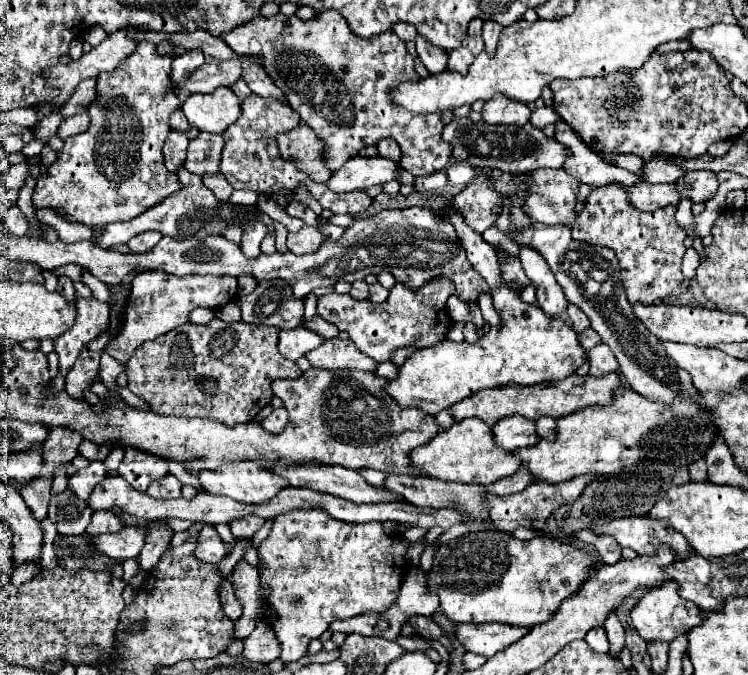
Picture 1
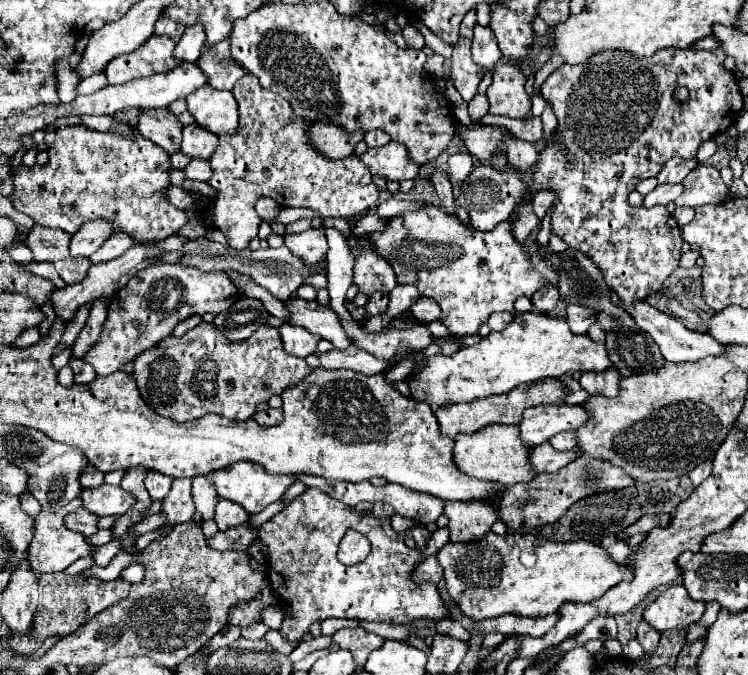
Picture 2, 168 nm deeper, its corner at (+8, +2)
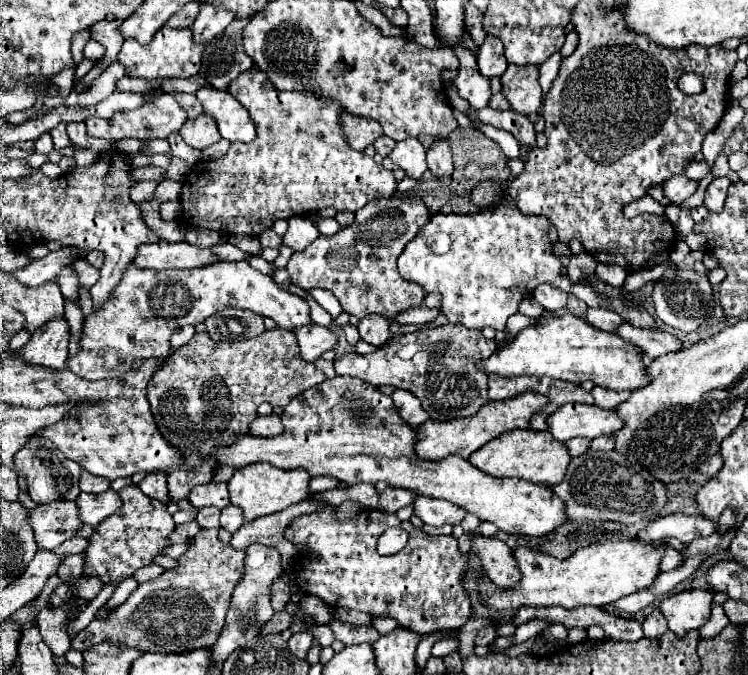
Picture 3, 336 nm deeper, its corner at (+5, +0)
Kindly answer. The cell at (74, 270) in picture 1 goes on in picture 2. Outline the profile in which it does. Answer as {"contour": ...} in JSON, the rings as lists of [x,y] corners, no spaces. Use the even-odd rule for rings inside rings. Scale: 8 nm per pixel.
{"contour":[[[12,244],[12,246],[8,246],[8,248],[4,248],[8,254],[10,254],[10,258],[14,260],[14,262],[20,262],[20,264],[30,264],[30,262],[34,262],[32,260],[32,256],[30,256],[30,248],[26,248],[24,244]]]}

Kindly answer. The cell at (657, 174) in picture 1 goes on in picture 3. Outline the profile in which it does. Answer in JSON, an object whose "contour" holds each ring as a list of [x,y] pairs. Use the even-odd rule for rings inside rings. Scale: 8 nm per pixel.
{"contour":[[[693,160],[687,168],[685,168],[685,178],[691,178],[691,180],[701,180],[705,174],[709,172],[709,166],[707,166],[707,162],[705,160],[701,160],[701,162],[697,162],[697,160]]]}

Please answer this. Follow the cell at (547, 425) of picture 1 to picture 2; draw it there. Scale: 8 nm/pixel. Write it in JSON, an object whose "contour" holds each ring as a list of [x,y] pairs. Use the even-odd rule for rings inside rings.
{"contour":[[[560,432],[560,434],[556,434],[556,436],[550,440],[550,444],[552,444],[556,450],[572,450],[572,448],[578,444],[578,440],[576,440],[576,434],[574,434],[574,432]]]}

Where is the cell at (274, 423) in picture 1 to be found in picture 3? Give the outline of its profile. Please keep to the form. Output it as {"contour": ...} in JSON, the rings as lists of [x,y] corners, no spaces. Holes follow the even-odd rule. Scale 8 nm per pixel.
{"contour":[[[269,414],[269,416],[257,416],[251,424],[249,424],[249,432],[255,436],[279,436],[283,432],[283,422],[277,414]]]}

